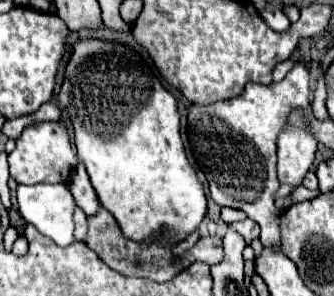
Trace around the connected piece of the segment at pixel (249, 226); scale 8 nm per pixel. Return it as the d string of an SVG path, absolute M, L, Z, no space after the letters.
M246 218L246 220L242 220L242 222L234 222L232 228L236 228L236 230L246 238L248 244L250 244L254 238L260 236L260 226L258 226L254 220L250 220L250 218Z

